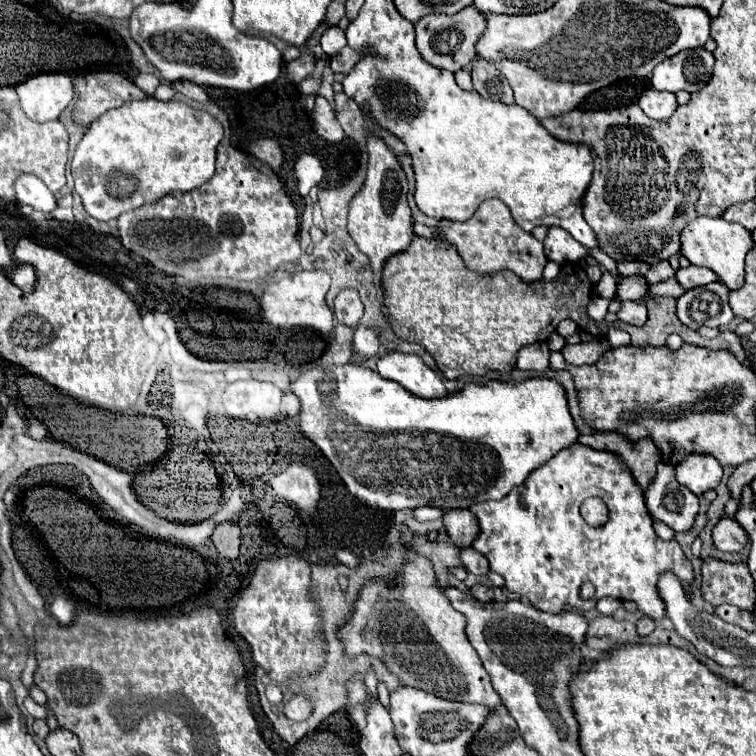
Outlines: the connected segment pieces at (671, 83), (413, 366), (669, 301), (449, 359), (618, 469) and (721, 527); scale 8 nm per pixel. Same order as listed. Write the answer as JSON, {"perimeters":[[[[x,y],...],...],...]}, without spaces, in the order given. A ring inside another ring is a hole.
{"perimeters":[[[[705,48],[683,50],[671,60],[663,60],[651,76],[651,84],[655,90],[679,92],[685,90],[689,94],[699,92],[711,80],[715,66],[715,56]]],[[[387,352],[377,360],[377,372],[399,382],[405,390],[421,398],[441,398],[447,396],[447,390],[441,382],[441,376],[433,372],[419,356],[403,352]]],[[[651,298],[649,302],[649,318],[643,326],[631,326],[623,322],[615,322],[615,326],[621,326],[631,334],[631,346],[661,346],[667,342],[667,336],[677,332],[681,334],[683,324],[679,324],[677,318],[677,300],[675,298]]],[[[435,232],[433,238],[413,236],[407,250],[391,256],[381,270],[381,288],[391,330],[401,340],[421,344],[435,358],[439,372],[449,380],[459,376],[483,376],[489,370],[509,372],[515,366],[515,354],[521,346],[545,342],[565,318],[575,320],[583,332],[589,330],[591,334],[597,334],[597,324],[589,320],[585,312],[591,300],[593,284],[587,280],[587,274],[579,264],[563,266],[559,276],[551,282],[525,282],[511,270],[479,274],[465,266],[457,248],[439,232]]],[[[573,444],[553,456],[543,468],[531,472],[525,484],[511,490],[503,500],[481,502],[469,508],[479,522],[479,536],[473,540],[471,548],[481,552],[489,560],[489,570],[497,572],[505,580],[505,588],[521,598],[527,598],[539,610],[547,612],[561,612],[565,608],[575,610],[595,610],[597,600],[611,596],[619,600],[631,600],[639,606],[639,610],[653,618],[665,618],[665,604],[659,596],[657,582],[663,572],[673,572],[687,594],[691,594],[693,586],[693,566],[683,554],[677,540],[663,542],[655,530],[651,514],[645,508],[643,490],[631,478],[627,464],[615,452],[601,452],[593,450],[585,444]],[[599,496],[609,508],[609,520],[601,528],[589,526],[581,514],[579,506],[585,498]],[[583,582],[591,582],[595,586],[595,596],[591,600],[583,600],[579,596],[579,586]]],[[[721,518],[715,524],[711,536],[713,536],[713,546],[719,548],[721,552],[739,552],[747,544],[745,530],[733,518]]]]}

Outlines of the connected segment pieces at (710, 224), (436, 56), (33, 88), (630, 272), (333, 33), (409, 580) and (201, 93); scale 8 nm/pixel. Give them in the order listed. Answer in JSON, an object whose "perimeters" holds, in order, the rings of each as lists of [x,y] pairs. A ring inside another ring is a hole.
{"perimeters":[[[[695,218],[681,232],[681,254],[687,256],[691,264],[713,270],[729,290],[739,290],[745,284],[745,256],[753,244],[749,230],[723,218]]],[[[467,6],[453,16],[431,14],[431,16],[421,18],[415,24],[415,34],[417,34],[415,42],[417,42],[417,50],[423,54],[423,58],[429,64],[433,64],[437,68],[445,68],[449,72],[457,72],[477,58],[475,46],[485,30],[487,30],[485,14],[479,12],[475,6]]],[[[41,74],[17,88],[21,110],[35,122],[55,120],[73,100],[71,78],[67,74]]],[[[635,260],[635,262],[619,262],[619,264],[617,264],[617,268],[619,268],[619,274],[621,274],[621,276],[625,276],[625,278],[645,274],[645,272],[649,270],[647,262],[639,262],[639,260]]],[[[337,26],[329,28],[329,30],[323,34],[323,38],[321,38],[321,48],[323,48],[323,52],[325,52],[327,56],[333,56],[333,54],[341,52],[345,46],[347,46],[345,32],[343,32],[341,28],[337,28]]],[[[405,552],[405,558],[403,586],[365,586],[351,622],[339,630],[345,652],[351,658],[361,652],[381,658],[387,668],[399,676],[401,684],[421,688],[445,700],[483,704],[497,710],[503,706],[501,696],[493,690],[491,678],[465,634],[465,616],[457,612],[441,594],[441,588],[435,586],[429,560],[413,552]]],[[[177,80],[177,82],[173,82],[173,88],[175,88],[177,92],[181,92],[183,96],[191,98],[191,100],[197,100],[197,102],[207,102],[207,100],[209,100],[209,98],[207,98],[207,94],[205,94],[205,90],[203,90],[201,86],[193,84],[193,82]]]]}

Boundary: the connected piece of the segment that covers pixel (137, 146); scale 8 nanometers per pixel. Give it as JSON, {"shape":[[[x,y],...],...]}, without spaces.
{"shape":[[[151,96],[141,102],[133,100],[129,104],[123,104],[121,108],[105,112],[85,132],[71,162],[75,192],[81,196],[85,210],[93,218],[113,220],[119,214],[155,202],[173,190],[187,192],[205,184],[215,172],[217,146],[221,144],[221,140],[223,124],[205,110],[191,108],[189,104],[179,100],[163,102]]]}

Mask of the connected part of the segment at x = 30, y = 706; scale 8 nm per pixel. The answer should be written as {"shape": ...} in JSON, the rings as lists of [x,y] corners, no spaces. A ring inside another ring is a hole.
{"shape":[[[25,698],[25,708],[27,708],[27,712],[33,718],[47,718],[47,708],[41,706],[41,704],[37,704],[37,702],[33,702],[31,698]]]}

